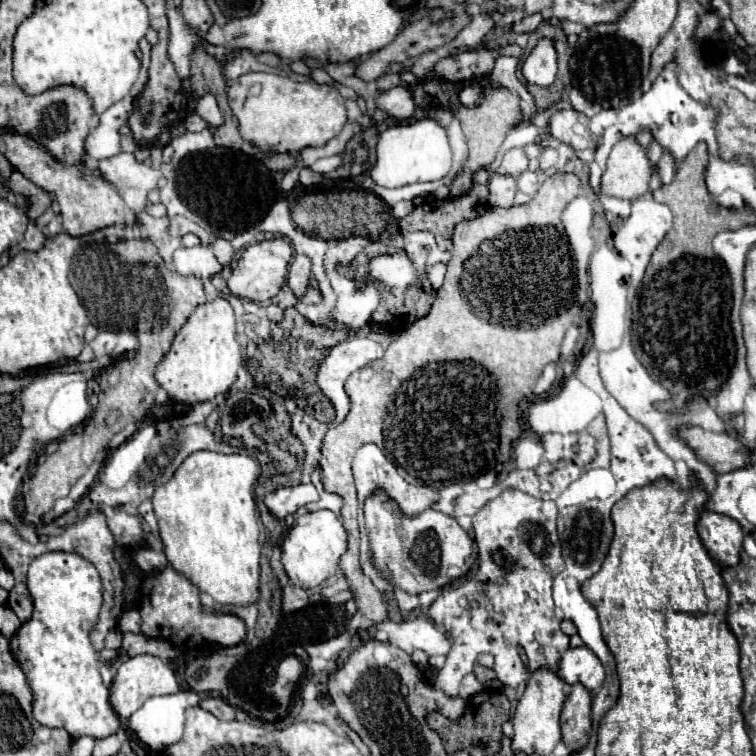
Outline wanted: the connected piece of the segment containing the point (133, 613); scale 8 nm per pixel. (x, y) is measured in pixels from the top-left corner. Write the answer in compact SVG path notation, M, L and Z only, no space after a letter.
M133 608L133 610L127 610L125 614L123 614L123 618L121 618L121 622L119 622L119 630L123 632L123 634L127 634L127 632L131 632L131 634L139 634L141 632L141 616L139 616L139 612Z

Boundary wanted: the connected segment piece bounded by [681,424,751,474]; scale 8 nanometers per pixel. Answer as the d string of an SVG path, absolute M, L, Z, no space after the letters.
M685 424L685 428L681 428L681 440L685 440L717 474L739 470L749 462L751 450L729 434L713 434L699 426Z

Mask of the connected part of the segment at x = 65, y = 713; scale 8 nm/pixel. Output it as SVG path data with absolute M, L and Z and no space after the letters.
M49 552L31 562L27 574L27 588L35 608L31 620L23 622L21 628L11 636L11 654L17 658L17 662L21 654L21 668L33 690L35 720L49 728L65 728L73 740L79 740L81 736L91 738L111 736L113 732L119 730L121 722L109 704L109 688L103 684L99 674L99 654L89 638L91 630L97 624L99 610L103 606L101 580L95 566L77 554Z

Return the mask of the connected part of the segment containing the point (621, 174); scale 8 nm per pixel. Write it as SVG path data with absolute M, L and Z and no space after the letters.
M623 138L609 154L607 170L601 178L601 192L623 200L641 198L649 192L651 174L653 168L645 148L641 148L635 138Z

